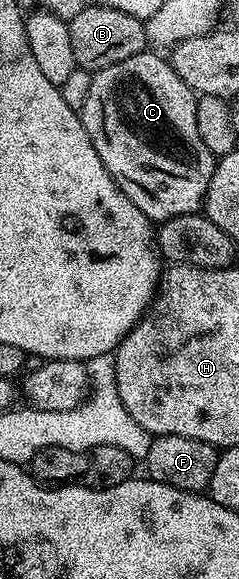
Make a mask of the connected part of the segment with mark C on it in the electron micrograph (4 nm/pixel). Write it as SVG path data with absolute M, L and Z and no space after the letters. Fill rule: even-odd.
M145 50L134 54L134 58L126 58L126 62L92 73L90 94L86 94L86 102L78 110L86 134L90 134L90 142L94 142L94 150L98 150L98 158L102 158L102 166L106 166L126 198L153 222L200 212L217 162L198 134L198 121L194 119L197 93L186 86L171 63L159 55L163 56L159 51Z

